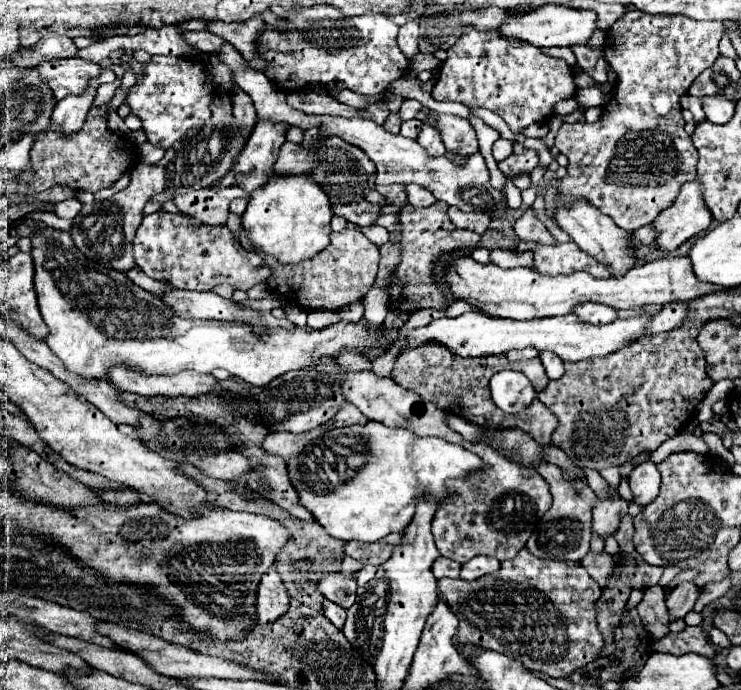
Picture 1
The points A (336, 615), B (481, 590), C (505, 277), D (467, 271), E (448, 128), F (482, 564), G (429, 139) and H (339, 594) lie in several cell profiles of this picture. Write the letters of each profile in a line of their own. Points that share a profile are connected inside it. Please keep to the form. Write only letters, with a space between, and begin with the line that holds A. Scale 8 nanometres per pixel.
A
B
C D
E
F
G
H

